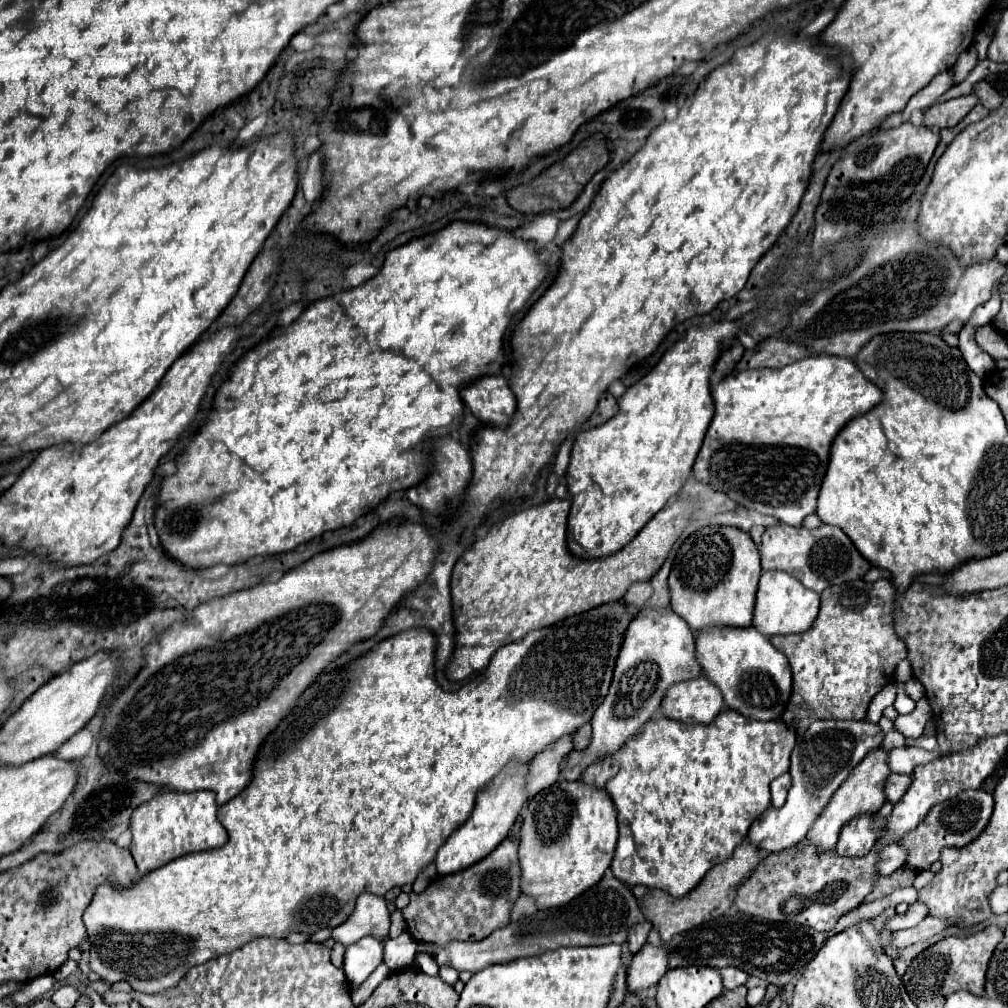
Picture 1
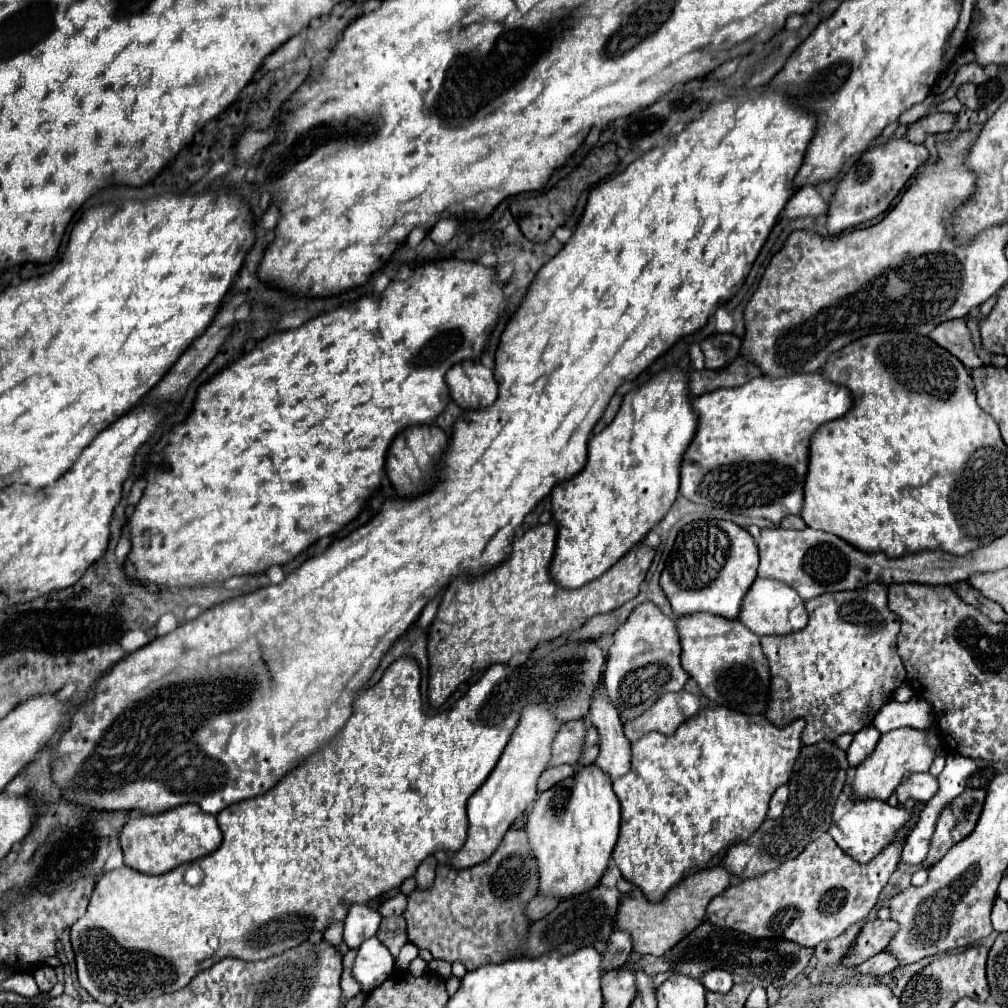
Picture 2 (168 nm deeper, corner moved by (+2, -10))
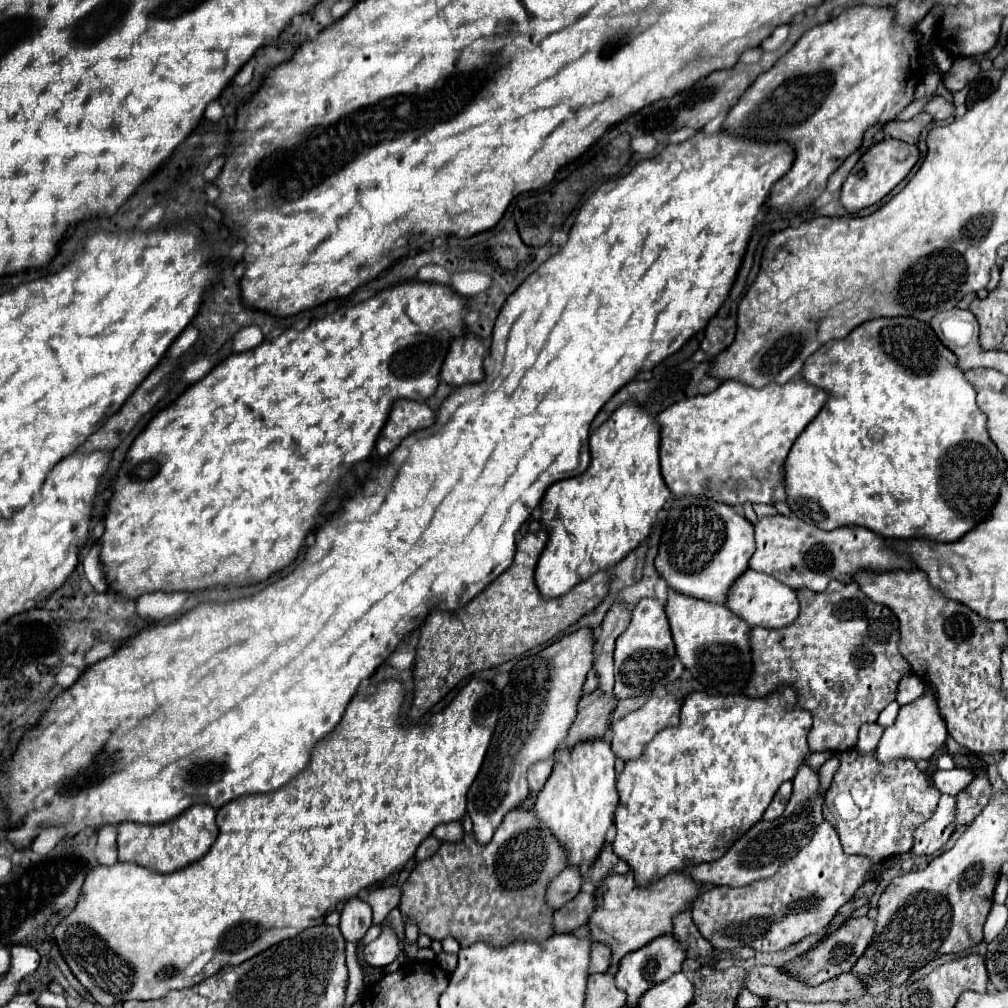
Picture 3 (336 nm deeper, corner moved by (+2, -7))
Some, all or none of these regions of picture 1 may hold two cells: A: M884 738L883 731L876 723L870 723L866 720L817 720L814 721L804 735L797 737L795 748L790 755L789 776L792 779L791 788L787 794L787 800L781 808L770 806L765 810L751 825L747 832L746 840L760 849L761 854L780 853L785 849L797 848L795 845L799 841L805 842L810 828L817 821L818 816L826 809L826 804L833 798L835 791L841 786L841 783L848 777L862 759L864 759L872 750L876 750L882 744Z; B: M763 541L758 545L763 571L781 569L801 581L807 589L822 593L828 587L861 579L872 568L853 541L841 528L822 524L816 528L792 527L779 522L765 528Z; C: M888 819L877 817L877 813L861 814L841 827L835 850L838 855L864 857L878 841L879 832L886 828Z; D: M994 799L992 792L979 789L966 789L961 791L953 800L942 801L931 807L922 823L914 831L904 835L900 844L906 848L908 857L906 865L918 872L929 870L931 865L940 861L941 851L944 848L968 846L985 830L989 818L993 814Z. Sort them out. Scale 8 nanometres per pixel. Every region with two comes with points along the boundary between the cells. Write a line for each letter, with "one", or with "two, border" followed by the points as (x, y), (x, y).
A: one
B: one
C: one
D: one

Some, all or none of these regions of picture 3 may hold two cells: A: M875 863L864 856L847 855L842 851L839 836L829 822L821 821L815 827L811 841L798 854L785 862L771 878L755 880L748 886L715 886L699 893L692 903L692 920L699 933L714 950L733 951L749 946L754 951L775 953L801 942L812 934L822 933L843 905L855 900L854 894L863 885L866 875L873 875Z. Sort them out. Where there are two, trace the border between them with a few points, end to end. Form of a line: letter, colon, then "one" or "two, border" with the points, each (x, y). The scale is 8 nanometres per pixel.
A: one

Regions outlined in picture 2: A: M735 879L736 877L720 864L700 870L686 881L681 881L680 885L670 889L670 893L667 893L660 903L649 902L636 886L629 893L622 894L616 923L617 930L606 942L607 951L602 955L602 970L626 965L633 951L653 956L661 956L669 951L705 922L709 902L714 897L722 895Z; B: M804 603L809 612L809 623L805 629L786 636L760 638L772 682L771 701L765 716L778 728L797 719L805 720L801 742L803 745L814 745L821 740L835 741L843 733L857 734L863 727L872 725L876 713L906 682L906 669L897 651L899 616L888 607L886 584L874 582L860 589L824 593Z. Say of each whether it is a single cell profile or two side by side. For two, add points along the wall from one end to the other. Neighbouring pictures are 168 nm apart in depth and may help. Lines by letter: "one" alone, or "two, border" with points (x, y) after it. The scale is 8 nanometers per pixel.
A: two, border (617, 929), (625, 930), (630, 935), (633, 950)
B: one

